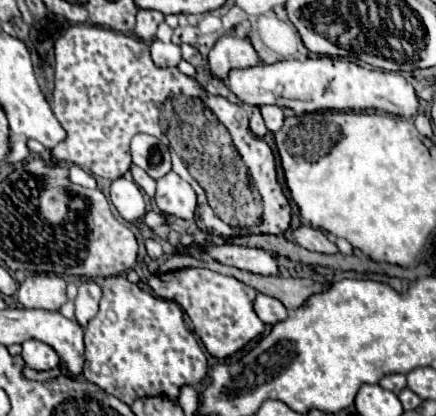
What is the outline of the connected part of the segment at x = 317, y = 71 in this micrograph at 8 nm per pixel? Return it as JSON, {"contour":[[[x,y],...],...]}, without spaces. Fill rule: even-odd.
{"contour":[[[306,58],[306,60],[282,60],[274,64],[258,64],[244,70],[232,70],[228,76],[228,88],[248,106],[274,104],[280,108],[292,108],[296,114],[316,110],[366,110],[380,106],[380,100],[398,104],[396,116],[412,118],[418,112],[418,96],[414,86],[408,84],[398,72],[372,70],[348,62],[344,58]]]}

